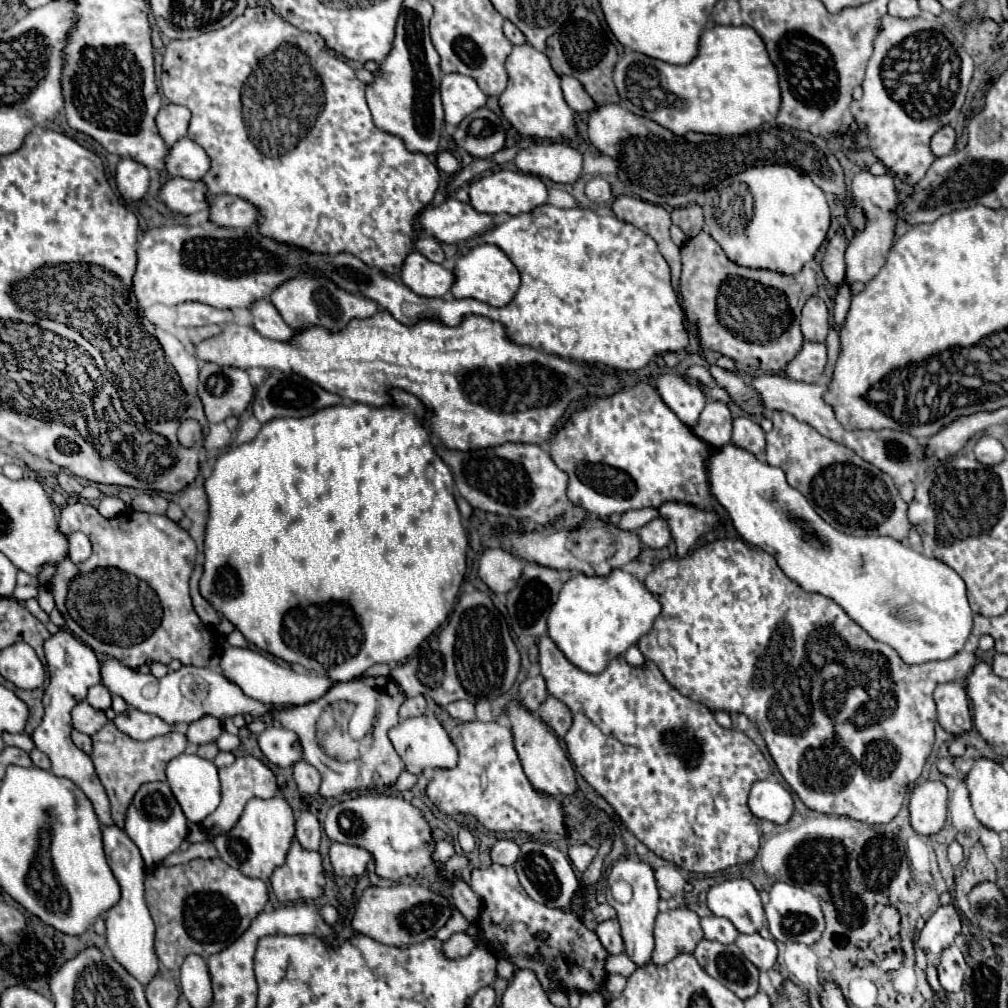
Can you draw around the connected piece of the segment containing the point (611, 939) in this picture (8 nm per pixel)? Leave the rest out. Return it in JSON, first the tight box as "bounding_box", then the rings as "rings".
{"bounding_box":[595,920,625,956],"rings":[[[605,920],[597,926],[595,934],[599,936],[601,946],[607,950],[609,956],[617,956],[625,952],[625,944],[621,938],[621,930],[619,930],[619,922],[617,920]]]}

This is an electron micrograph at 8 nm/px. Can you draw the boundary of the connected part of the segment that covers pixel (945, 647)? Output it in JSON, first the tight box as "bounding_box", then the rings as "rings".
{"bounding_box":[709,444,973,664],"rings":[[[735,444],[721,446],[709,460],[711,494],[729,514],[741,538],[777,558],[783,572],[807,592],[819,592],[835,600],[873,640],[889,644],[905,664],[947,660],[963,650],[973,626],[973,612],[967,602],[965,582],[947,564],[927,558],[921,552],[887,536],[849,536],[837,532],[811,508],[807,498],[791,488],[781,468],[759,462],[751,452]]]}

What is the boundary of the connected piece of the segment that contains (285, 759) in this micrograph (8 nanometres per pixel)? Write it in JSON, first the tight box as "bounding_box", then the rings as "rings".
{"bounding_box":[259,726,303,768],"rings":[[[269,726],[263,734],[259,734],[259,748],[271,764],[277,764],[281,768],[293,766],[301,760],[303,754],[295,732],[281,726]]]}

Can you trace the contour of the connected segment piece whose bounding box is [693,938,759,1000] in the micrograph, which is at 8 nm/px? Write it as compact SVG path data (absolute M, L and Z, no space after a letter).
M701 940L693 952L699 966L727 986L735 996L747 1000L759 990L759 970L743 956L735 944L719 944L713 940Z

